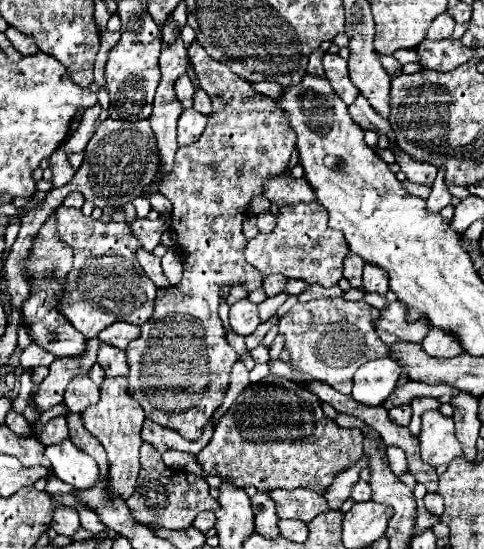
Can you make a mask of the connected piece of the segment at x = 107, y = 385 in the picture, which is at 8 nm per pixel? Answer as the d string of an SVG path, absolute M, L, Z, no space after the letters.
M105 377L101 385L101 399L99 403L87 407L81 413L85 429L95 435L107 451L109 457L109 485L111 491L123 499L127 499L135 491L137 473L139 473L139 447L143 445L141 427L145 421L143 407L135 397L131 397L127 389L127 377Z

